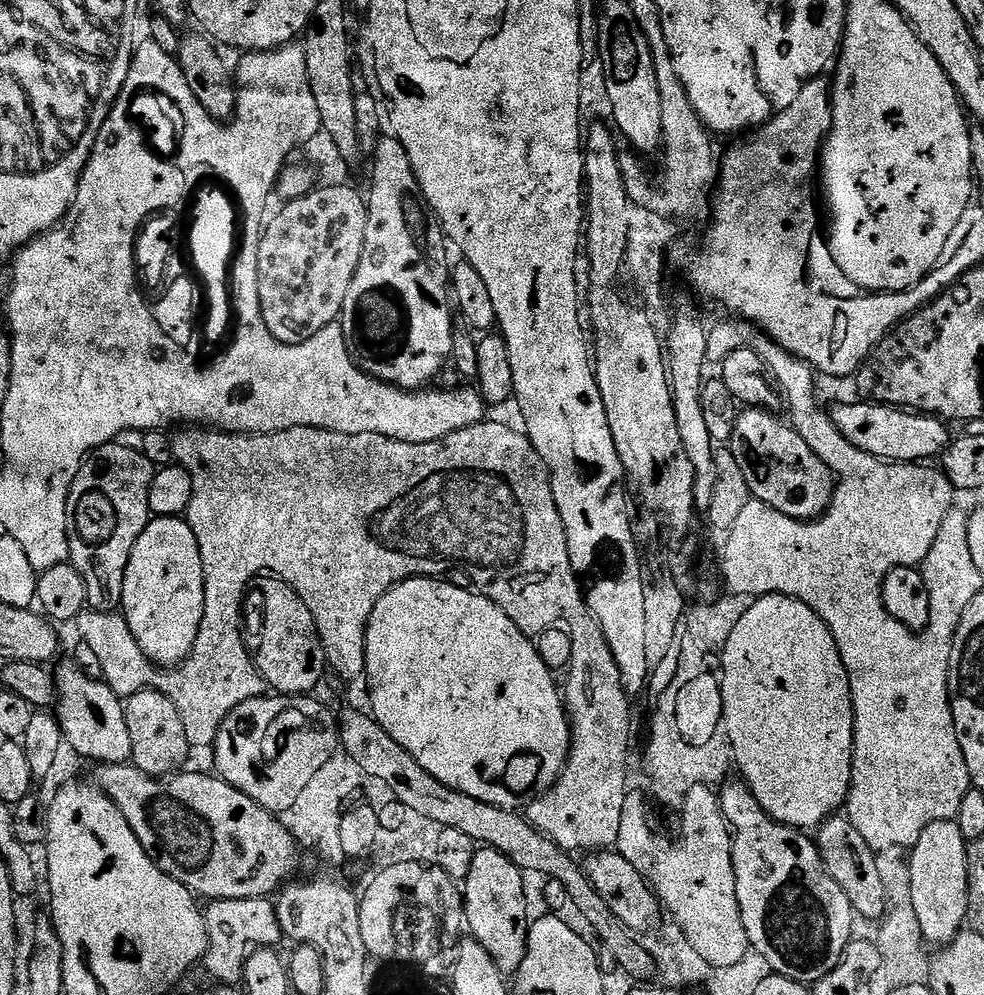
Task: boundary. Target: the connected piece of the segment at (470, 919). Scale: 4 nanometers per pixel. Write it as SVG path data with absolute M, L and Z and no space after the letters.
M483 847L477 849L470 866L469 873L462 884L464 894L464 915L465 923L471 937L479 941L480 945L491 955L492 961L498 966L501 973L505 976L515 975L521 968L522 960L525 957L525 948L528 944L522 944L522 934L524 928L520 928L520 884L518 884L518 873L521 870L510 861L508 857L493 849Z

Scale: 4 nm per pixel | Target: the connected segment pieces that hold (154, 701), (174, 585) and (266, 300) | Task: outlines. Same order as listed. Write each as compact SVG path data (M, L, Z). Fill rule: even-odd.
M146 691L127 697L124 717L130 730L131 763L135 768L147 776L171 778L189 763L190 745L186 738L186 726L182 726L178 706L174 706L166 694Z
M157 516L149 519L146 530L142 530L138 542L134 542L134 550L126 566L120 608L124 621L130 626L138 646L151 664L159 664L161 668L175 668L188 657L198 638L205 606L202 554L198 550L198 538L194 538L194 530L187 519L178 516Z
M351 183L330 187L317 186L310 194L297 200L287 201L284 209L263 225L255 267L258 270L255 299L260 302L259 319L264 319L263 331L274 334L283 344L301 344L314 334L326 330L326 326L337 323L344 311L346 294L354 282L358 262L366 242L366 218L368 201L363 191L352 188Z

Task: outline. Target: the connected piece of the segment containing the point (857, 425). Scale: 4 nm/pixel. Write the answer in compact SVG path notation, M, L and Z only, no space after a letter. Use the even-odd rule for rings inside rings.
M859 403L840 404L831 409L830 415L846 442L874 458L889 464L928 462L931 456L939 457L950 443L949 425L937 417L893 408L890 404Z

